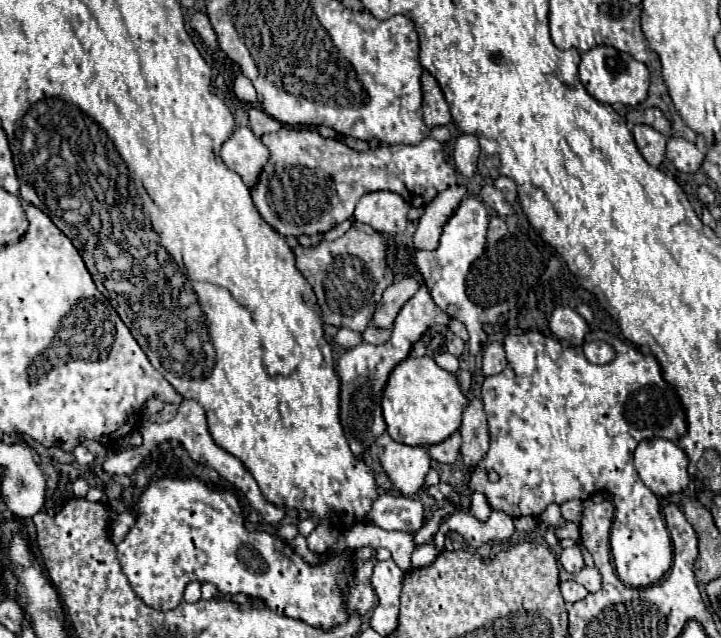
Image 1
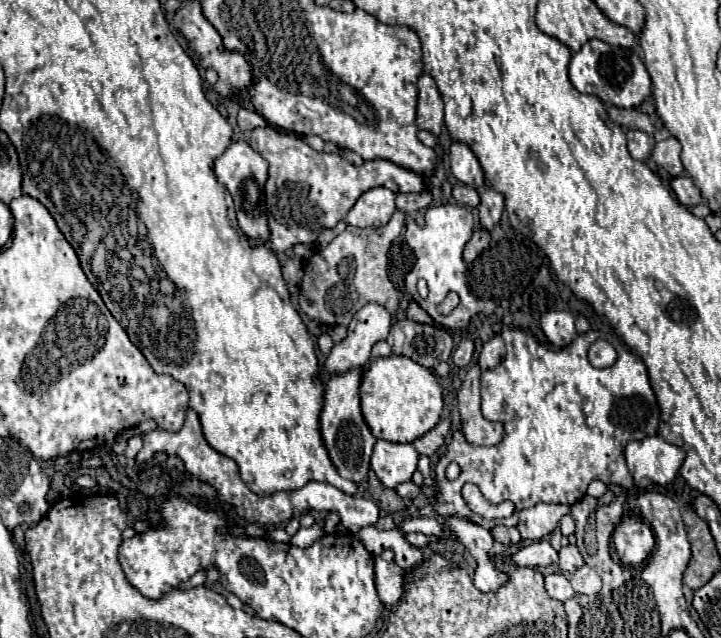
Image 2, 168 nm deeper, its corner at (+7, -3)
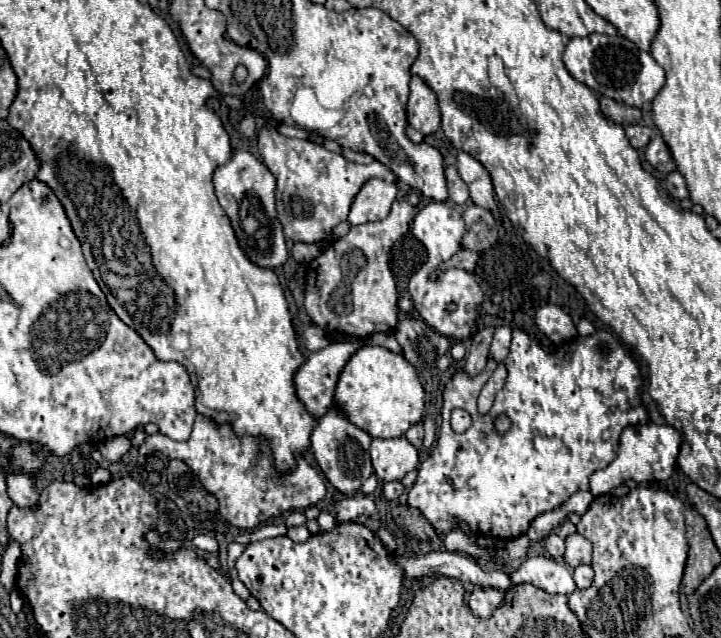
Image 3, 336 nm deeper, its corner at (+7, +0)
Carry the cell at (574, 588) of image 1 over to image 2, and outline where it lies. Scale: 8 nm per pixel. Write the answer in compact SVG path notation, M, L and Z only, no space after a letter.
M551 573L551 575L545 575L545 589L547 593L557 599L557 601L567 601L571 597L575 597L575 591L569 583L569 579L563 575L563 573Z

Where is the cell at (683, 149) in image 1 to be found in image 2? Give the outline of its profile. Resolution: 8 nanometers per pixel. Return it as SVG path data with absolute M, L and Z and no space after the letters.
M669 137L665 141L659 141L651 153L651 159L659 165L665 167L673 177L679 177L683 173L683 163L681 163L681 143L675 137Z

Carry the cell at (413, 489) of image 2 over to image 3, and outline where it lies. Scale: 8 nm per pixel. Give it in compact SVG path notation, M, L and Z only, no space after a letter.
M395 480L395 482L385 482L385 484L383 484L383 498L389 500L389 502L391 502L391 500L397 500L397 498L403 494L403 490L405 490L403 484L397 482L397 480Z

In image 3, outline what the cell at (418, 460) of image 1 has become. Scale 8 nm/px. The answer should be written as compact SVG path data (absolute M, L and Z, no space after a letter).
M405 436L389 438L389 440L373 440L371 442L371 460L375 474L381 482L401 480L407 472L415 470L419 464L419 454Z

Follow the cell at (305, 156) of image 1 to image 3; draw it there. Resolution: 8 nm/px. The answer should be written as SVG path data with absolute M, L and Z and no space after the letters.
M263 128L259 132L257 148L265 166L277 180L277 212L285 236L295 242L313 244L327 238L339 222L347 220L355 194L369 178L381 178L387 182L397 180L393 172L381 162L373 162L369 166L347 162L341 154L329 152L321 144L281 136L275 128Z

